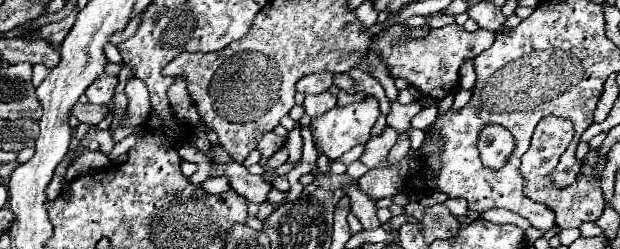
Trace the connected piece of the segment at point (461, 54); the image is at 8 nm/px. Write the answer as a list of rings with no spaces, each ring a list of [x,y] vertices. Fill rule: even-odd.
[[[451,23],[441,29],[431,29],[425,39],[413,39],[403,45],[393,43],[399,35],[399,25],[387,29],[387,33],[377,39],[379,51],[383,55],[383,63],[391,77],[401,77],[413,87],[417,87],[425,97],[441,101],[447,95],[453,95],[459,89],[459,67],[467,59],[475,59],[479,53],[489,49],[495,41],[495,33],[479,29],[475,33],[467,33],[461,25]]]

